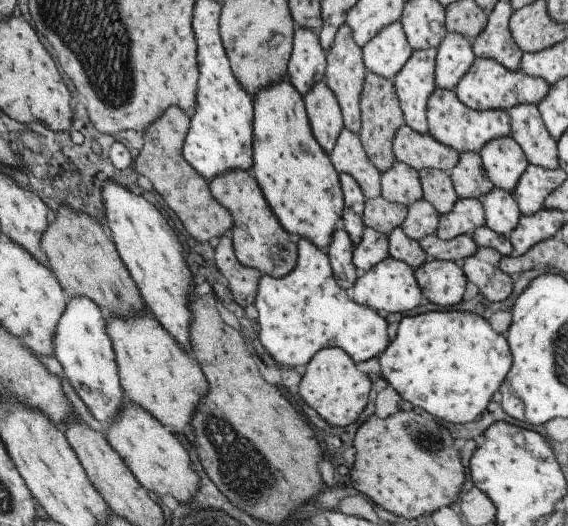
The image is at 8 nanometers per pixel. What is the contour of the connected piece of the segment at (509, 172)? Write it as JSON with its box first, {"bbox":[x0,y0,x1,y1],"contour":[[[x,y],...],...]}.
{"bbox":[478,134,529,193],"contour":[[[508,134],[489,140],[478,153],[493,186],[512,193],[517,178],[529,163],[514,139]]]}

